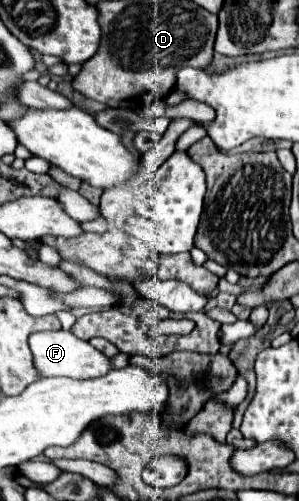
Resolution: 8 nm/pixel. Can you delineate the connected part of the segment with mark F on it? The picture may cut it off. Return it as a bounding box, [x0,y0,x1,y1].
[30,330,110,378]

